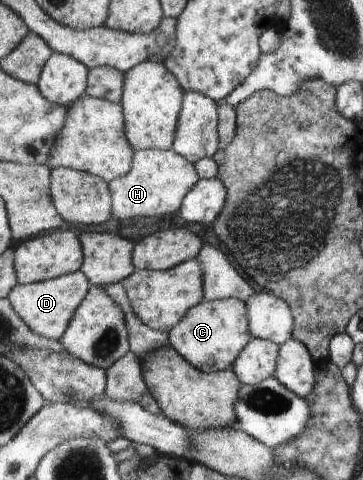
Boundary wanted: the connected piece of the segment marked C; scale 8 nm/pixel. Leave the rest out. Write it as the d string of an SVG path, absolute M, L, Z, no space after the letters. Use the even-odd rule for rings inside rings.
M241 299L203 301L193 307L184 320L169 332L170 344L175 347L193 366L212 373L226 371L239 358L242 350L254 336L248 321L248 308Z

